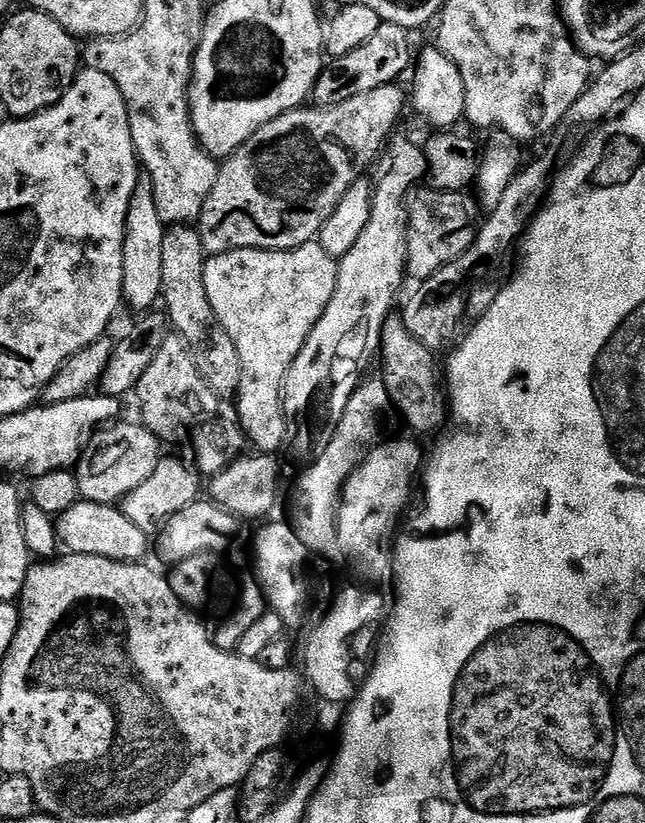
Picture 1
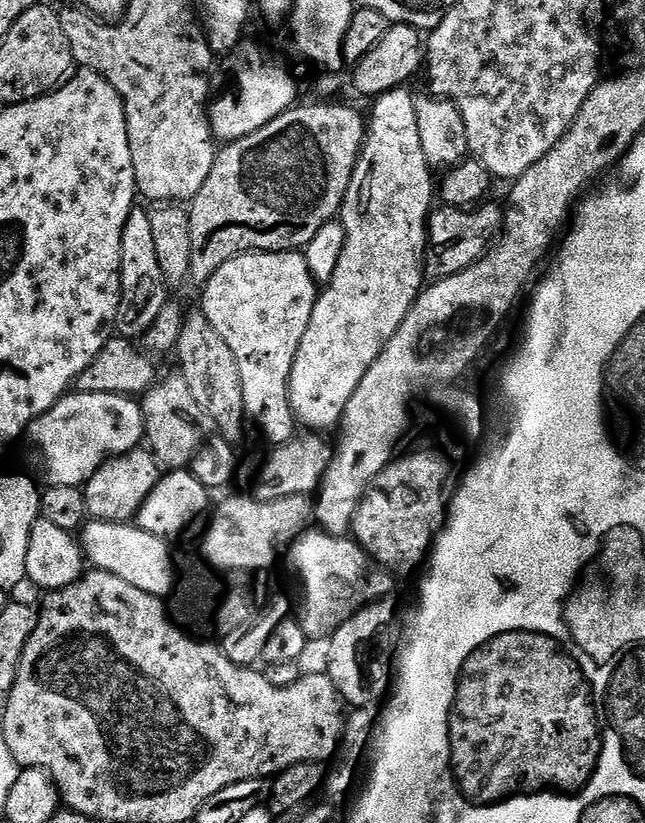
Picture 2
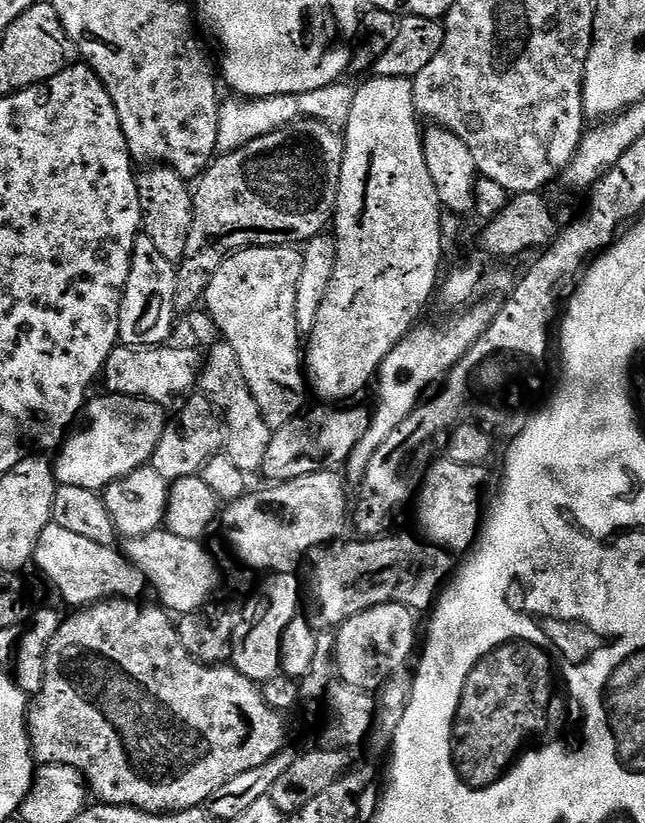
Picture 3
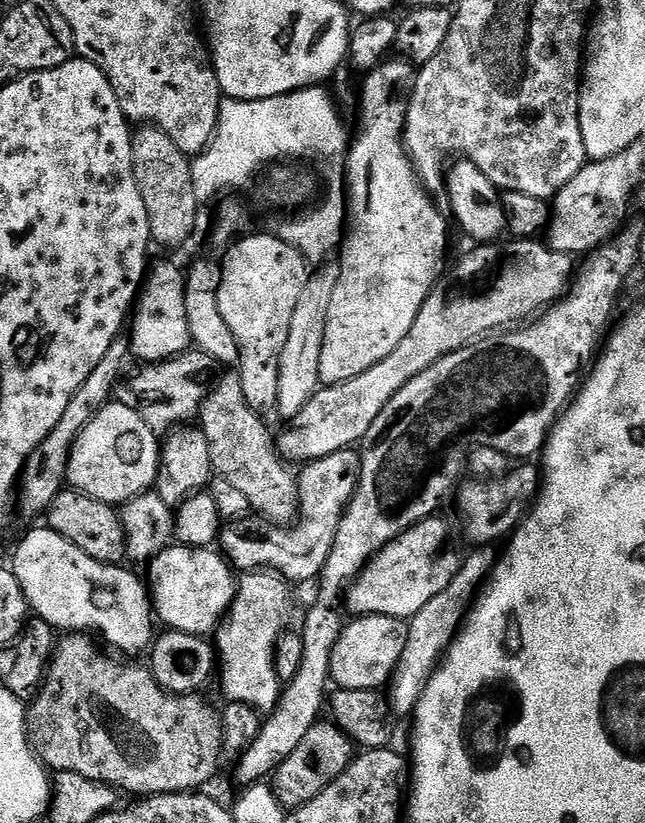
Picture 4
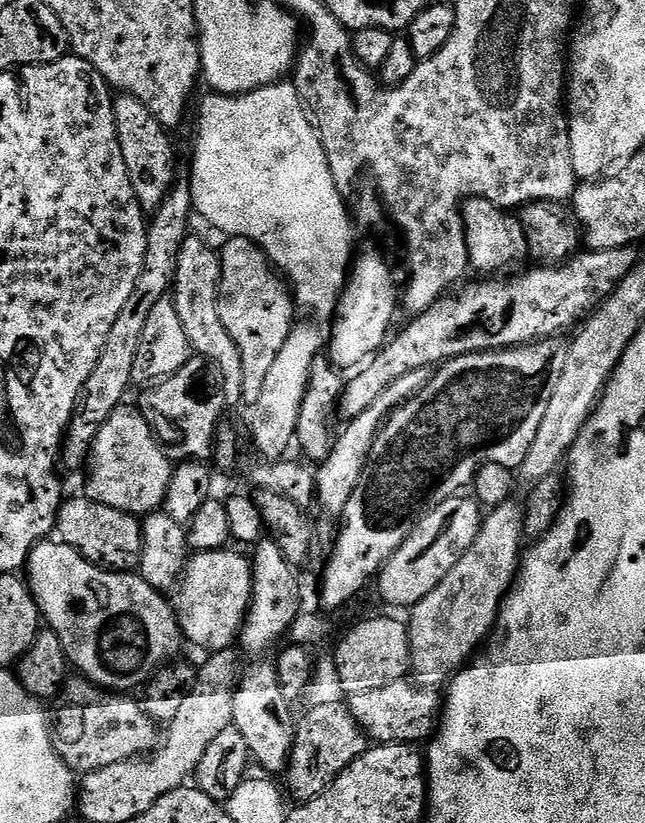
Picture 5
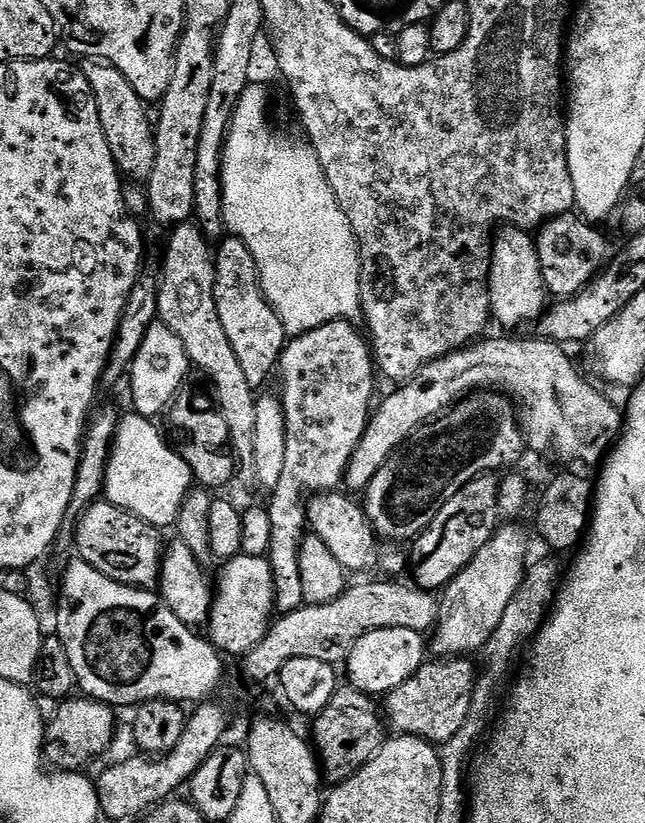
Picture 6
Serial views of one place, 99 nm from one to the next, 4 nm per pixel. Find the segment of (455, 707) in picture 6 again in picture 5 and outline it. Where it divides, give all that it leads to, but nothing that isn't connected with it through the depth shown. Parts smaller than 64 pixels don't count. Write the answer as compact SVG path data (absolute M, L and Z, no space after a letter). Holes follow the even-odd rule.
M408 678L386 682L386 686L378 686L378 690L353 692L347 705L354 714L360 729L368 735L369 741L376 744L411 744L416 746L421 743L419 740L431 741L442 720L441 693L434 688L425 688Z

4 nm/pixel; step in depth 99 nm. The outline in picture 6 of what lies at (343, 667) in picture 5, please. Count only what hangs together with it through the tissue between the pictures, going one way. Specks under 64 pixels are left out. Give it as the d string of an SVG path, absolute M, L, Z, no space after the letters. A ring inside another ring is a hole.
M405 628L370 630L370 634L362 634L362 638L358 638L358 642L350 650L346 661L347 683L362 690L367 696L383 697L394 690L394 686L402 686L406 678L410 678L426 663L424 644L426 648L426 640L421 633Z

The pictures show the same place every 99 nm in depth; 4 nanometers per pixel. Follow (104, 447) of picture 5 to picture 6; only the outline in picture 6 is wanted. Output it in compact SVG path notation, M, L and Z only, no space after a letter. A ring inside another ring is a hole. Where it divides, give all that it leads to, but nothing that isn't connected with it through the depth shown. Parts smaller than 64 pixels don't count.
M135 414L121 415L120 425L116 427L116 436L112 439L112 451L108 453L108 465L104 471L103 499L114 506L142 518L147 524L153 524L161 530L171 529L178 518L178 510L182 510L182 502L192 487L192 471L190 466L180 457L179 451L171 443L164 444L160 432L147 416Z

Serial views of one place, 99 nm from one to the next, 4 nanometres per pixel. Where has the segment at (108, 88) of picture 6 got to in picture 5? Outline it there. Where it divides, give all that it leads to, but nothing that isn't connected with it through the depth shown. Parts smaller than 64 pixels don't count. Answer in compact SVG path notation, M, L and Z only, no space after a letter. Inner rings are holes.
M117 95L112 101L114 118L118 130L118 142L122 146L122 158L126 158L126 168L130 182L139 196L141 205L158 206L167 196L172 185L177 183L176 148L172 145L169 129L138 98Z

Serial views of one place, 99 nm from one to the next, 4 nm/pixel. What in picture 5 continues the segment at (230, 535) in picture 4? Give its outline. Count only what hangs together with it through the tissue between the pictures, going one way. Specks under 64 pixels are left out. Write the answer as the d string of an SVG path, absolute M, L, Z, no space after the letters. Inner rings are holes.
M429 369L414 370L402 378L398 378L393 384L382 392L378 402L370 406L370 410L364 410L354 419L347 421L343 426L344 433L335 437L330 454L322 461L319 461L316 472L316 490L319 503L324 503L324 508L330 515L336 518L343 517L346 510L346 502L350 502L350 494L358 486L358 482L364 477L364 467L368 464L368 455L376 441L376 436L384 426L384 421L392 415L396 409L402 407L408 400L415 396L428 385L430 379Z

